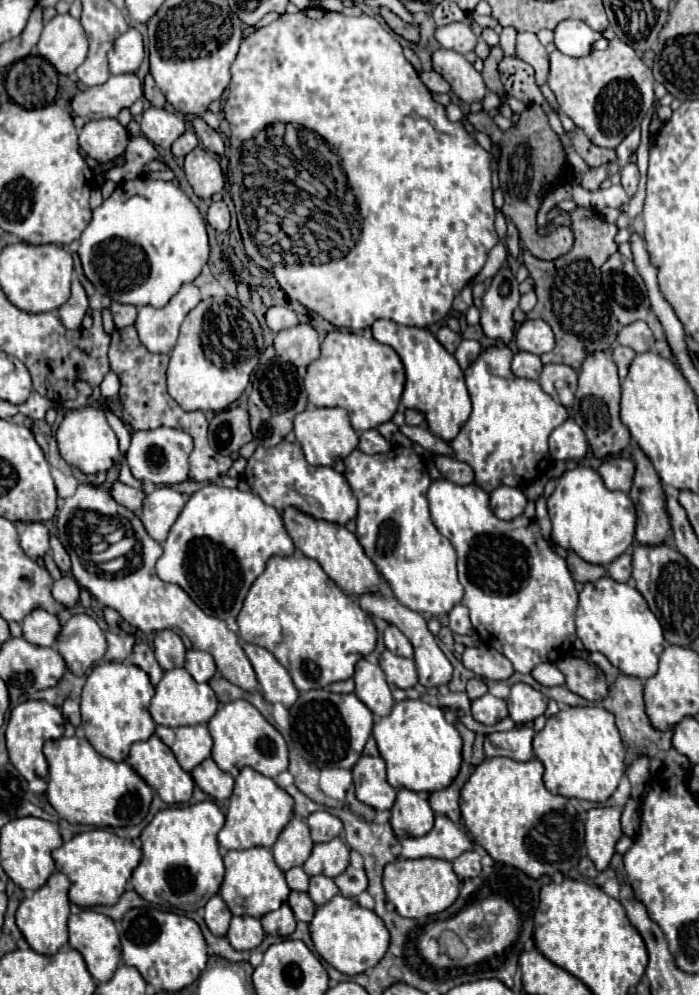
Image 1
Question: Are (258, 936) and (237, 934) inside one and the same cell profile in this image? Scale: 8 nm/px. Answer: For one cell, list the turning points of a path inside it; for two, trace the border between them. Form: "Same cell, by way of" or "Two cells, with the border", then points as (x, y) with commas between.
Same cell, by way of (247, 945)

